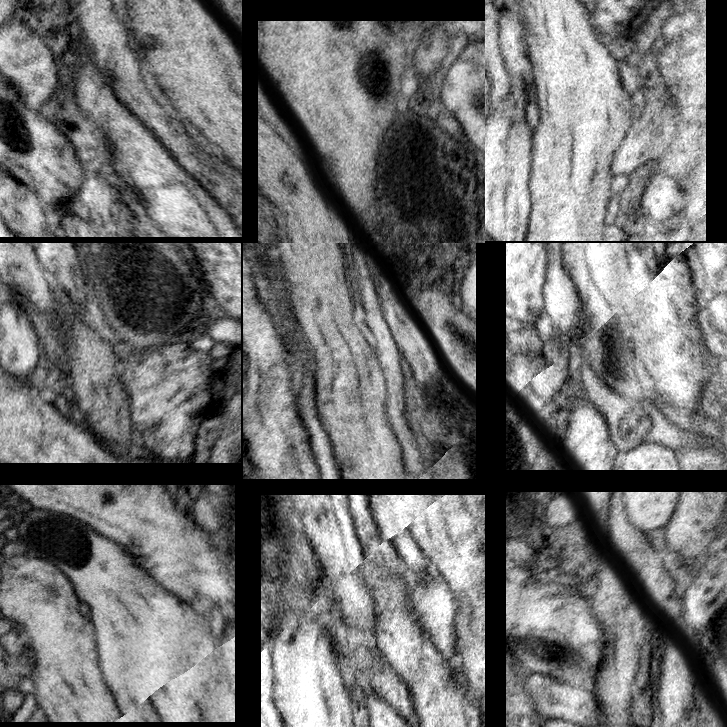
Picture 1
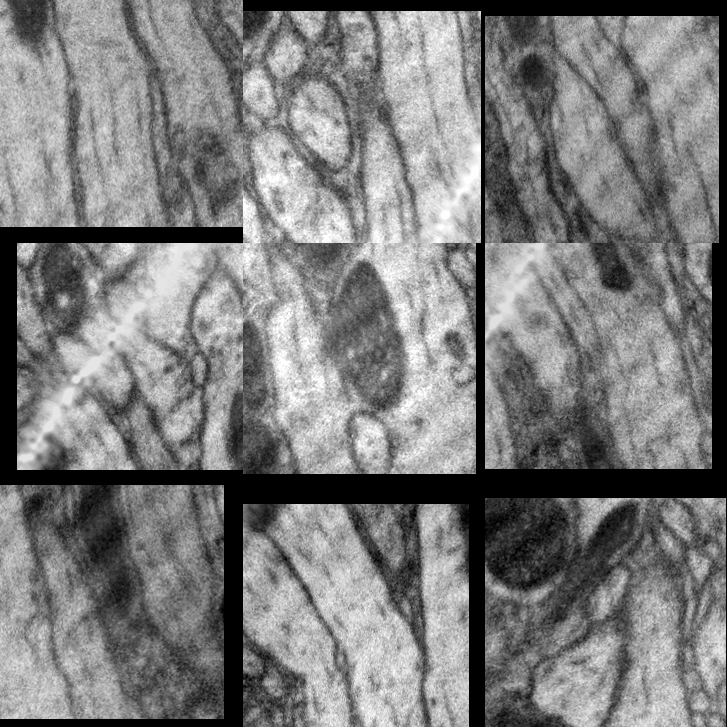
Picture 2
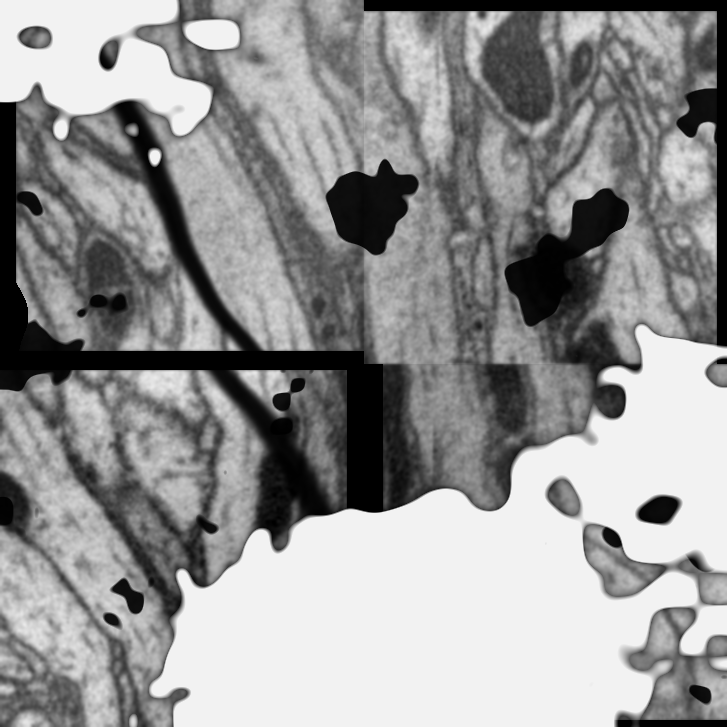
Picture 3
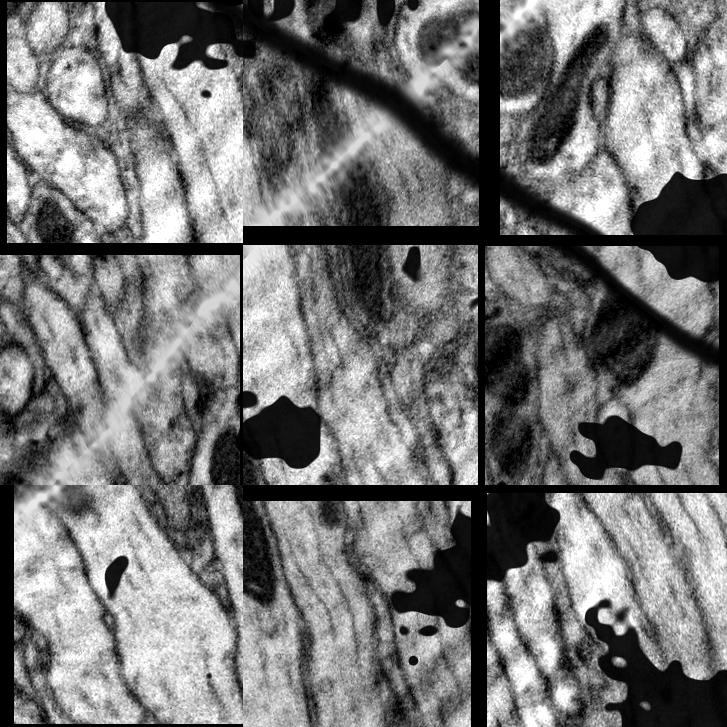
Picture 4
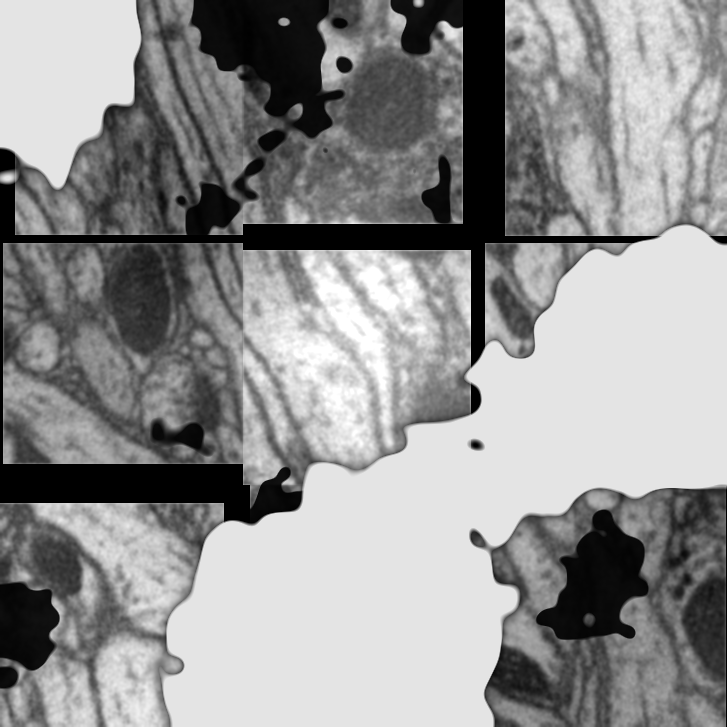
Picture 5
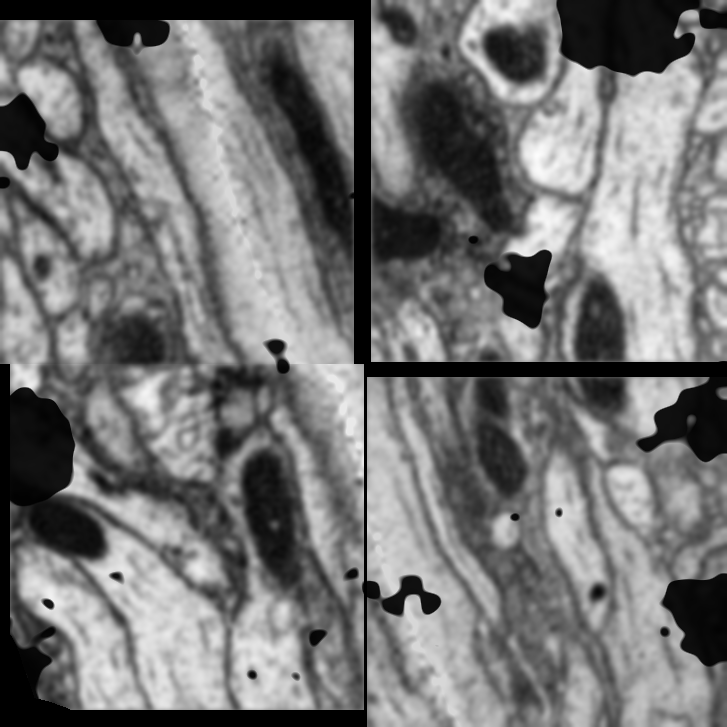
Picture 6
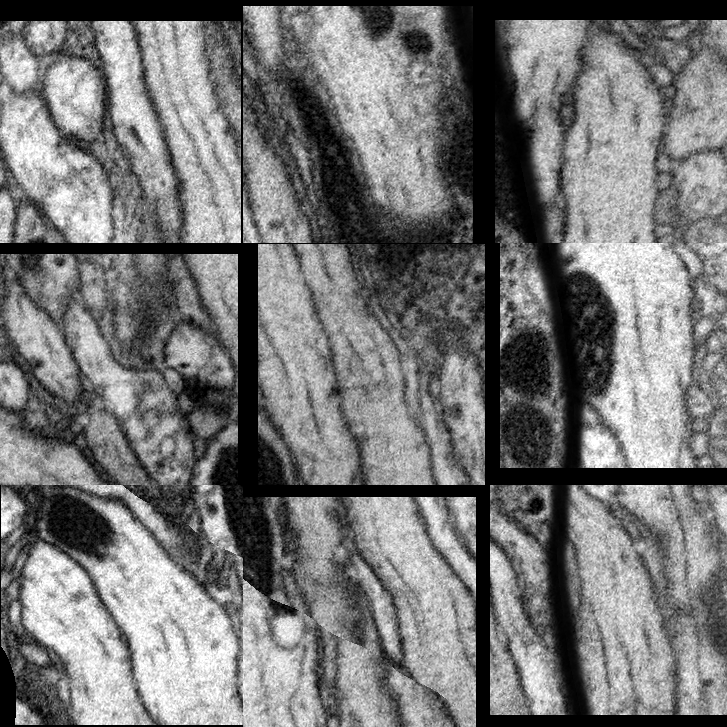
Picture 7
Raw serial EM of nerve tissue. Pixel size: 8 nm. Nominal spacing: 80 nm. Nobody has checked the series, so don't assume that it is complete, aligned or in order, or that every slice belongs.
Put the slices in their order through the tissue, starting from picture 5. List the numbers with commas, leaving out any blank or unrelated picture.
5, 1, 6, 7, 4, 2, 3

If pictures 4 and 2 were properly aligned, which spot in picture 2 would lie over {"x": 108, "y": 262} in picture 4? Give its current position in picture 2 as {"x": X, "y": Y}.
{"x": 121, "y": 287}

